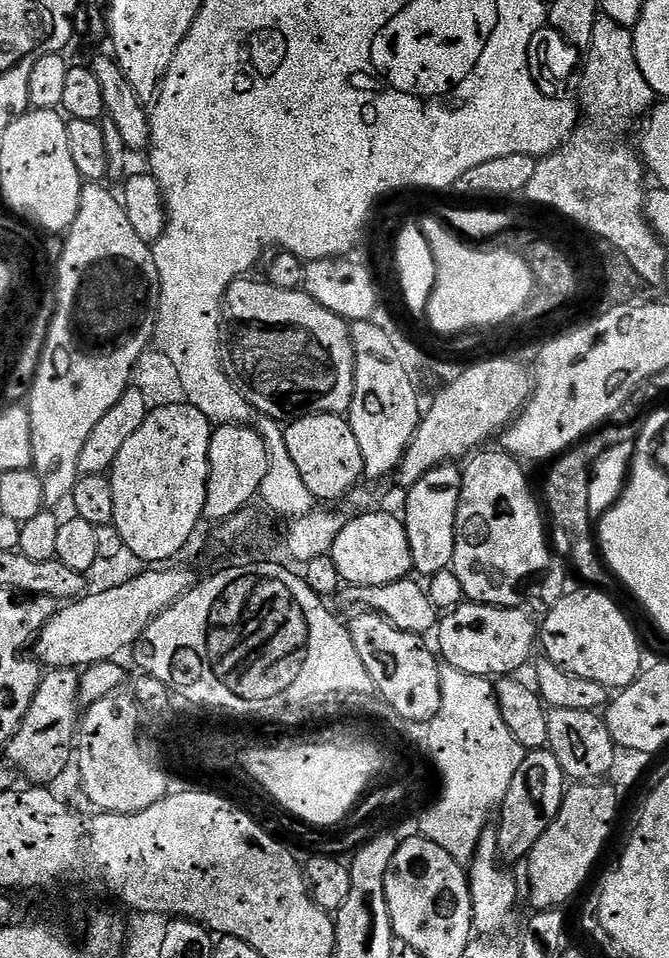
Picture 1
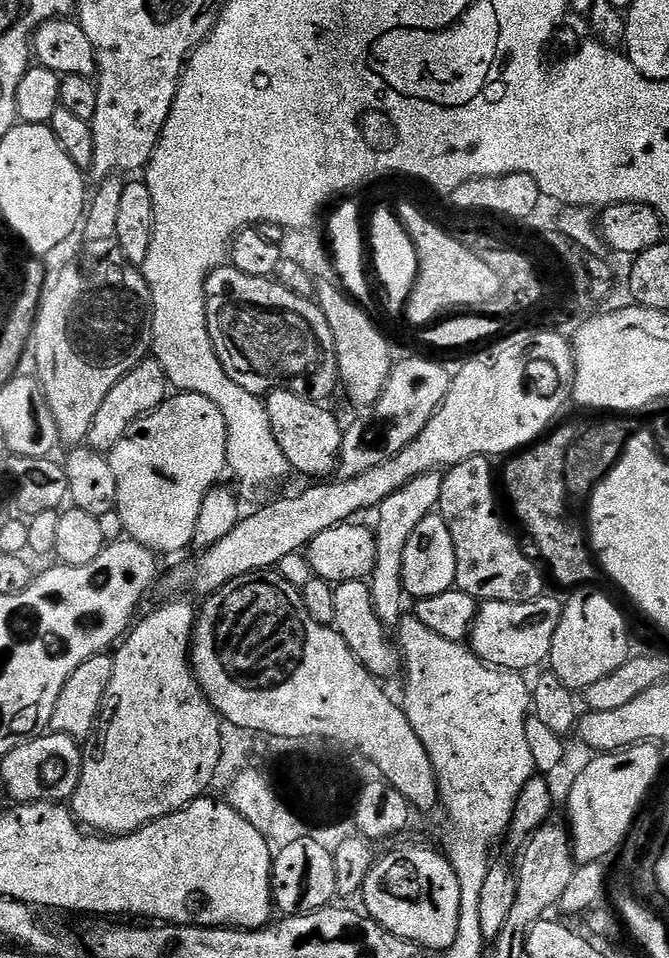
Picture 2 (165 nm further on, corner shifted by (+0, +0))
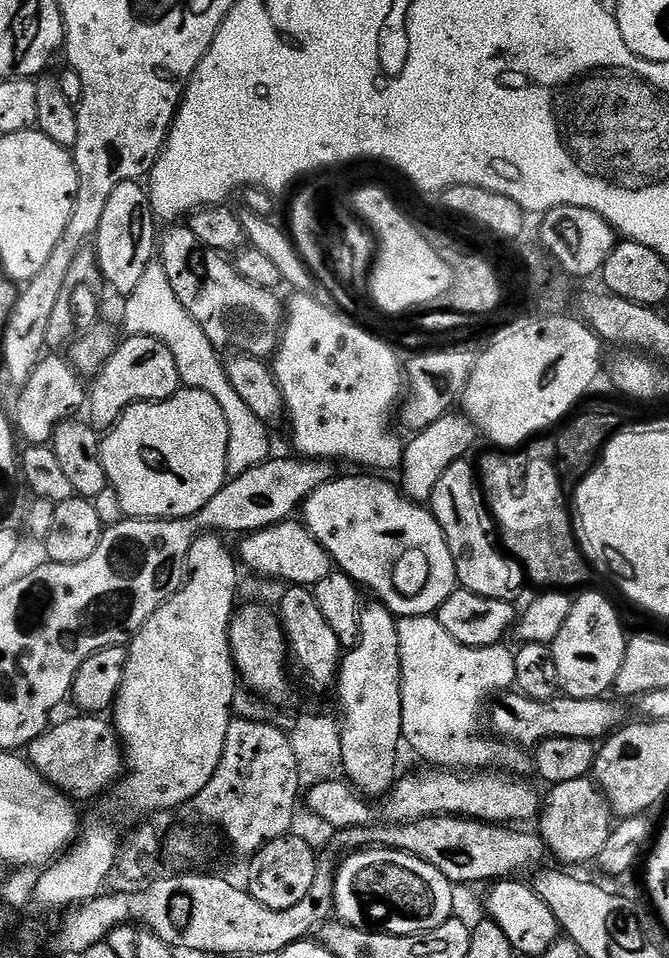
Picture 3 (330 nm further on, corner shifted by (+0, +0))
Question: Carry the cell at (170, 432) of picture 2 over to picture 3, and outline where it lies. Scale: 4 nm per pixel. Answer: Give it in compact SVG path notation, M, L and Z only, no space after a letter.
M184 388L182 394L171 396L167 402L135 404L126 409L122 414L120 421L118 421L115 426L108 429L106 435L100 441L102 466L108 475L109 485L118 494L118 502L122 502L122 510L124 511L125 517L139 518L141 520L185 520L188 516L194 515L198 510L202 510L202 506L206 506L206 502L210 502L210 498L214 498L214 494L218 494L218 490L222 490L222 486L229 479L229 438L230 430L228 429L228 423L226 422L226 414L222 414L222 406L218 406L214 402L214 398L210 398L202 390Z

